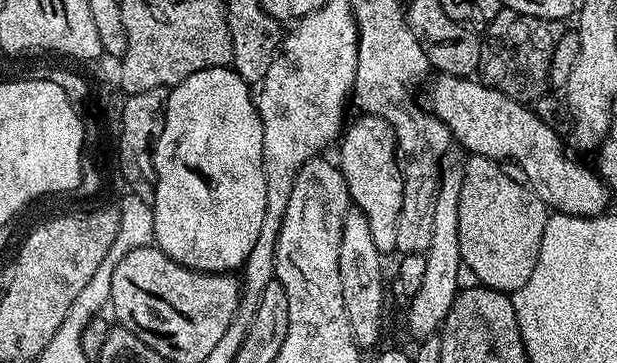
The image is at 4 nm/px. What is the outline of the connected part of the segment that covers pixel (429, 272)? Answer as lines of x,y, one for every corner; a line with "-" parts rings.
452,148
444,152
439,161
437,181
438,192
435,194
432,239
426,253
426,266
424,283
420,291
408,299
407,326
417,340
430,338
438,333
452,307
460,289
459,270
462,269
460,256
460,224
458,213
460,212
461,184
465,184
465,168
469,155
462,148

